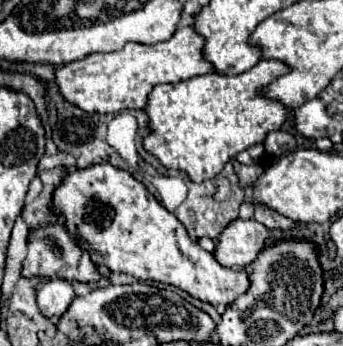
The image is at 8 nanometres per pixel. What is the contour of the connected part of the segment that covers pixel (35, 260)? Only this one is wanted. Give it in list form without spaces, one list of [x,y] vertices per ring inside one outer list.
[[[48,224],[40,228],[32,228],[28,232],[28,254],[20,268],[22,278],[64,278],[68,282],[82,282],[82,284],[96,284],[104,276],[98,272],[98,266],[92,262],[90,252],[80,248],[80,244],[68,234],[66,224]]]

